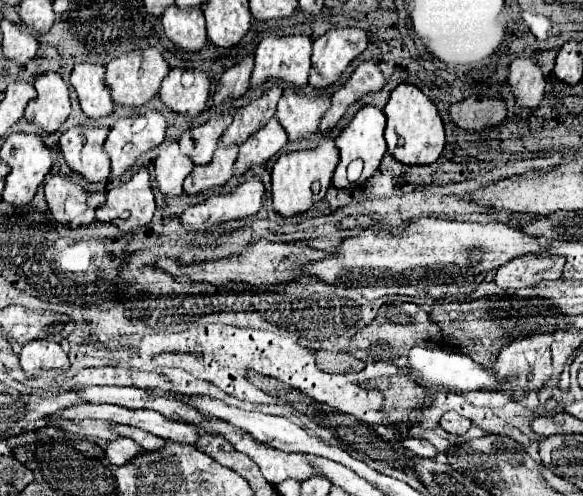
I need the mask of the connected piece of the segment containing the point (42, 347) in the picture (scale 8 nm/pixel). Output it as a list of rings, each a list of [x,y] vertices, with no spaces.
[[[34,339],[20,349],[20,365],[26,373],[26,377],[32,377],[36,371],[66,371],[70,367],[68,355],[60,347],[60,343],[48,341],[48,339]]]

